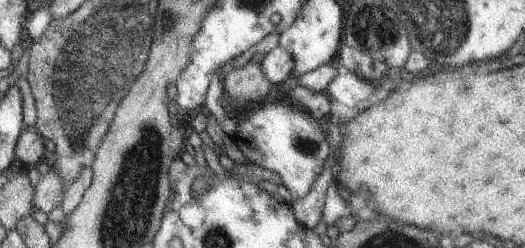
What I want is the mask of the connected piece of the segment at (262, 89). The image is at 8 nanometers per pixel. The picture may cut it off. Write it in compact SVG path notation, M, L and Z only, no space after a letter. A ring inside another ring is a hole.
M248 62L241 68L233 68L225 75L222 86L225 87L226 96L240 107L245 104L260 104L262 97L272 87L262 75L258 62Z

